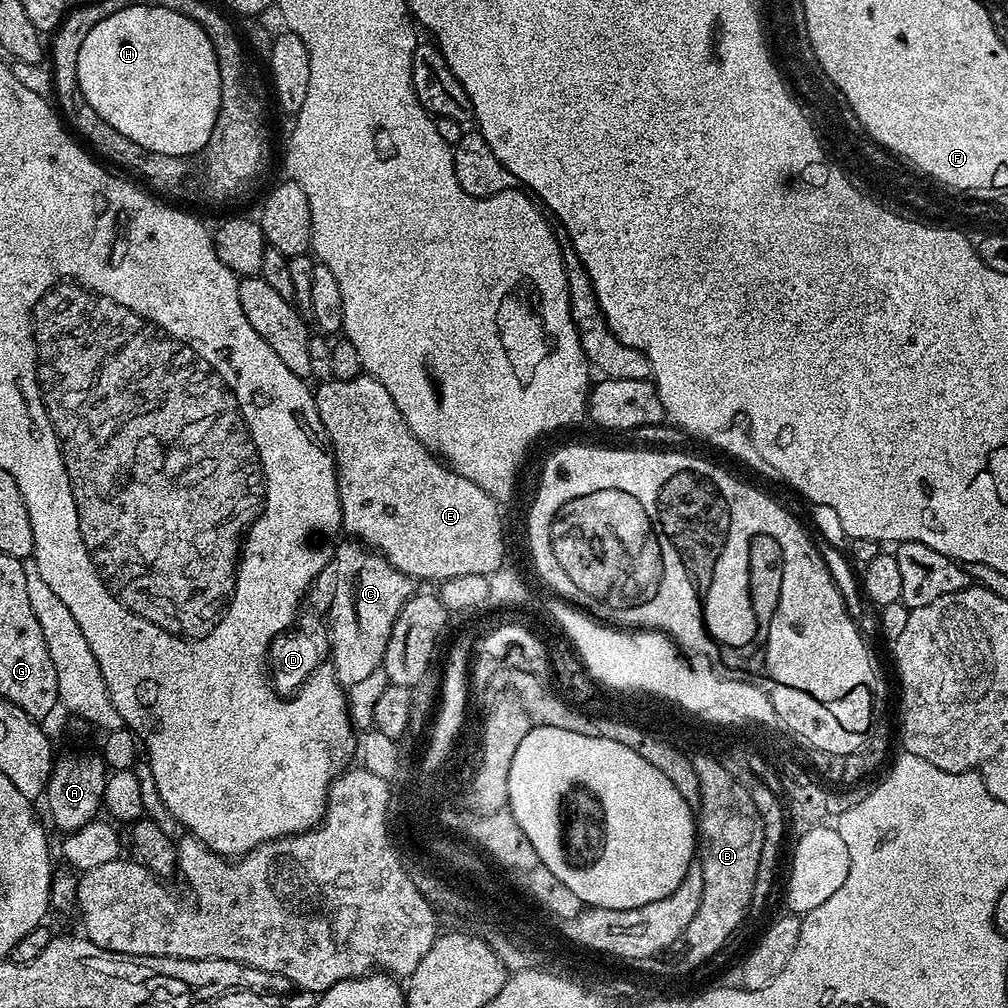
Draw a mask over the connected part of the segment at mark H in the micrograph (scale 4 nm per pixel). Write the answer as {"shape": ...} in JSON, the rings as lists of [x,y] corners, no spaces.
{"shape":[[[127,6],[124,12],[109,11],[104,21],[98,22],[96,28],[90,30],[87,38],[83,39],[82,48],[78,53],[77,86],[79,95],[90,106],[96,108],[96,113],[104,118],[114,130],[126,134],[126,138],[140,136],[138,146],[145,148],[148,144],[164,144],[164,157],[188,158],[188,144],[208,145],[208,133],[214,130],[218,119],[218,69],[216,66],[216,51],[208,43],[208,35],[198,26],[196,20],[186,20],[182,14],[162,10],[158,6]]]}

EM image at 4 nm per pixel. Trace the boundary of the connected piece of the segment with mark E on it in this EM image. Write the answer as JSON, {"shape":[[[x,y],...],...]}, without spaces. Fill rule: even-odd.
{"shape":[[[361,374],[349,380],[329,379],[315,389],[318,418],[322,418],[322,426],[328,435],[328,443],[332,449],[332,456],[336,460],[336,477],[338,478],[338,498],[342,510],[342,528],[351,539],[367,546],[371,551],[379,552],[387,558],[402,574],[420,580],[449,580],[458,574],[482,574],[488,576],[494,573],[505,563],[506,550],[504,550],[504,528],[500,525],[501,505],[482,486],[474,486],[470,478],[462,478],[453,472],[447,464],[441,462],[406,426],[398,406],[394,406],[394,398],[386,391],[386,386],[378,382],[373,376]]]}

